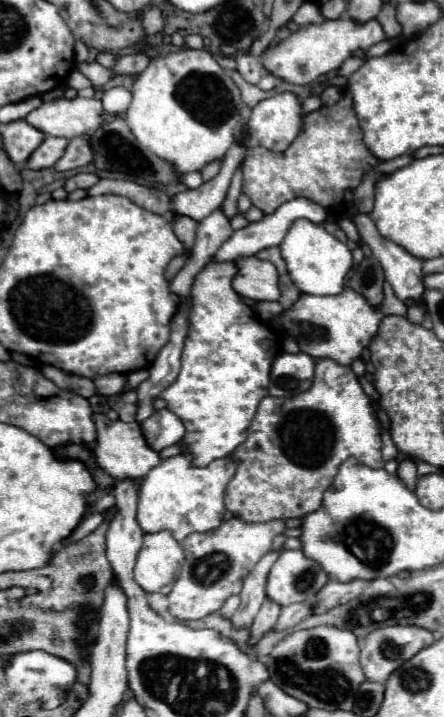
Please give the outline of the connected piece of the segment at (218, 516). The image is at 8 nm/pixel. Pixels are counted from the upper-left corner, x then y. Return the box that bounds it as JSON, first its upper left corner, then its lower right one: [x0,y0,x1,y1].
[137,455,237,541]

